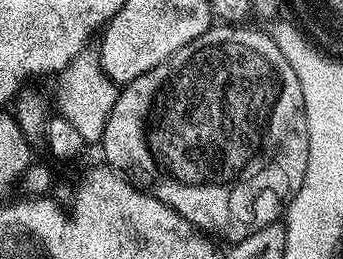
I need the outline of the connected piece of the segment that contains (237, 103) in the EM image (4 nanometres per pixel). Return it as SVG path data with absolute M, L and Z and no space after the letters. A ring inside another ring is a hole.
M216 24L197 39L193 39L193 43L181 47L181 51L177 51L172 57L153 67L148 73L142 73L137 79L126 82L119 90L119 98L113 111L107 116L101 142L103 157L107 160L104 162L110 168L122 173L131 184L142 189L144 193L150 193L152 197L156 197L158 201L177 211L196 229L216 238L224 237L227 243L245 239L253 235L253 231L261 231L261 227L274 225L284 216L292 197L295 197L299 188L303 186L305 167L309 159L307 116L301 95L301 83L297 83L297 75L293 75L289 59L281 55L279 45L274 42L270 32L259 27L245 28L247 27L236 27L234 24Z

